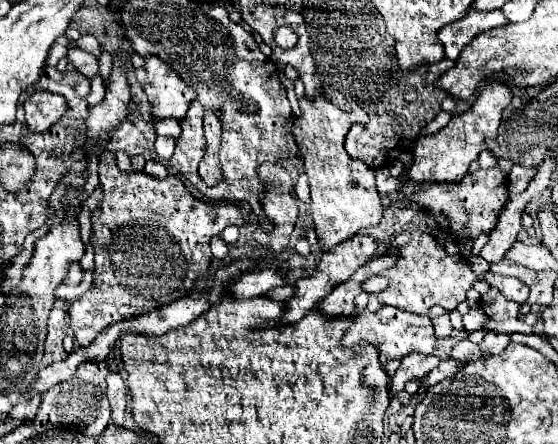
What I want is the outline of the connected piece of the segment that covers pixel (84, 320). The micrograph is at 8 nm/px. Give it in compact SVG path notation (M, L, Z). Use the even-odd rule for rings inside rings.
M103 150L101 152L101 158L99 158L99 186L103 188L103 198L99 202L99 206L91 212L91 244L93 244L93 252L95 252L95 270L93 270L93 286L79 298L71 304L71 310L69 310L69 326L71 326L71 334L75 338L75 342L79 346L89 346L97 334L101 330L105 330L107 326L115 324L119 318L129 318L129 316L139 316L139 314L145 314L153 308L159 308L159 306L165 306L165 304L171 304L175 302L177 298L185 296L187 292L193 290L193 284L197 280L203 278L203 274L209 270L209 264L211 264L211 250L209 250L209 242L213 236L219 236L223 232L225 226L233 224L233 226L241 226L243 224L243 216L239 212L239 208L231 202L219 202L219 204L213 204L213 202L205 202L205 200L199 200L195 198L187 188L185 184L177 178L177 176L167 176L163 180L157 180L157 178L151 178L143 172L123 172L117 168L117 162L115 162L115 152L113 150Z

